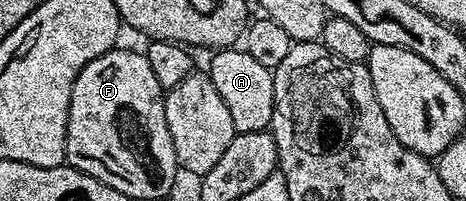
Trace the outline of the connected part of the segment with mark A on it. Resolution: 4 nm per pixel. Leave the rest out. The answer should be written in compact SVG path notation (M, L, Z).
M220 49L213 55L216 56L213 57L212 64L206 67L206 73L210 81L214 81L214 89L218 89L222 96L237 132L254 133L269 130L274 113L273 70L261 62L254 61L245 49Z

